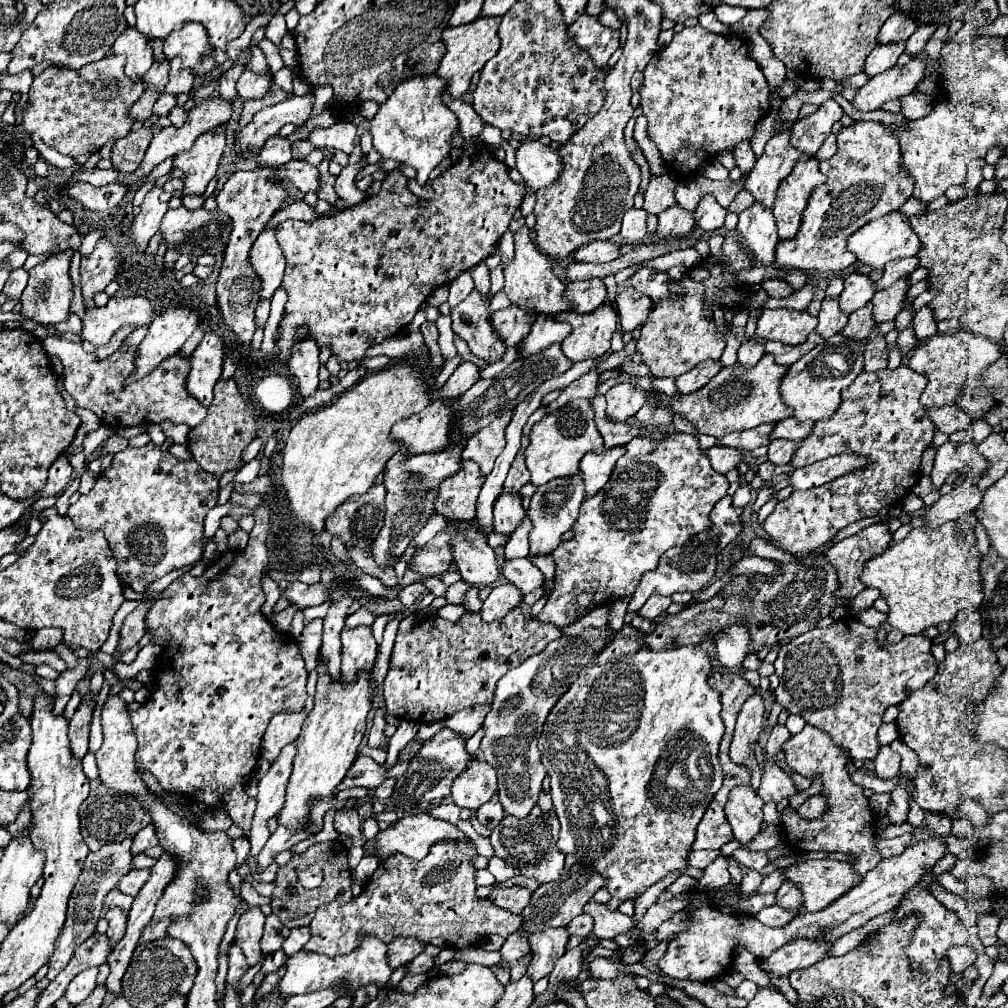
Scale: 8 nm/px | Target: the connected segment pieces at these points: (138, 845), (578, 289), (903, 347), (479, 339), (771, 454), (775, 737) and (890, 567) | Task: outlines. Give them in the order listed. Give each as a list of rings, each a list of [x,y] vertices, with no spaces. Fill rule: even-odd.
[[[148,825],[136,833],[136,837],[132,841],[132,853],[144,853],[148,847],[154,847],[154,845],[158,845],[156,831],[152,825]]]
[[[588,279],[588,281],[576,281],[566,283],[564,299],[570,301],[572,311],[576,313],[590,313],[604,305],[606,301],[606,285],[602,279]]]
[[[912,327],[900,331],[900,335],[898,335],[898,349],[900,349],[900,353],[908,355],[914,349],[914,345],[916,345],[916,339],[914,339]]]
[[[474,289],[462,303],[452,309],[452,329],[466,339],[470,351],[486,363],[496,363],[504,357],[504,343],[496,339],[492,327],[488,327],[488,299],[482,299]]]
[[[776,439],[768,445],[768,459],[774,465],[788,465],[792,459],[792,453],[796,451],[800,443],[798,441],[784,441],[784,439]]]
[[[774,725],[770,737],[768,737],[768,743],[766,743],[766,757],[768,761],[776,761],[778,753],[782,753],[782,745],[786,743],[786,739],[790,737],[788,729],[784,725]]]
[[[954,521],[936,531],[912,529],[904,541],[870,559],[864,565],[860,581],[866,587],[880,589],[880,597],[884,597],[890,607],[888,623],[892,629],[898,629],[904,635],[918,635],[938,623],[950,623],[960,609],[976,611],[980,607],[982,587],[978,565],[980,553],[974,537],[968,543],[956,533]]]

